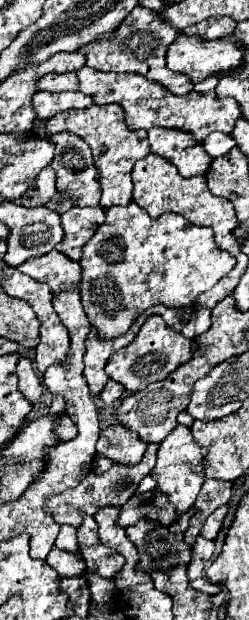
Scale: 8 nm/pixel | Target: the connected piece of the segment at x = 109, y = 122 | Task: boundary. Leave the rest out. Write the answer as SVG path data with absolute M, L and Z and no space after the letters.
M108 104L108 106L90 106L84 110L68 110L68 112L60 112L48 120L40 120L36 118L36 122L32 124L32 130L38 132L44 128L44 134L50 138L52 134L58 132L70 132L80 136L94 154L94 166L98 168L98 178L102 182L102 198L100 198L100 206L102 208L110 208L110 206L126 206L128 202L132 202L132 180L130 180L130 172L132 166L150 154L150 144L146 138L146 130L128 130L126 122L124 122L124 110L122 106L116 104Z

